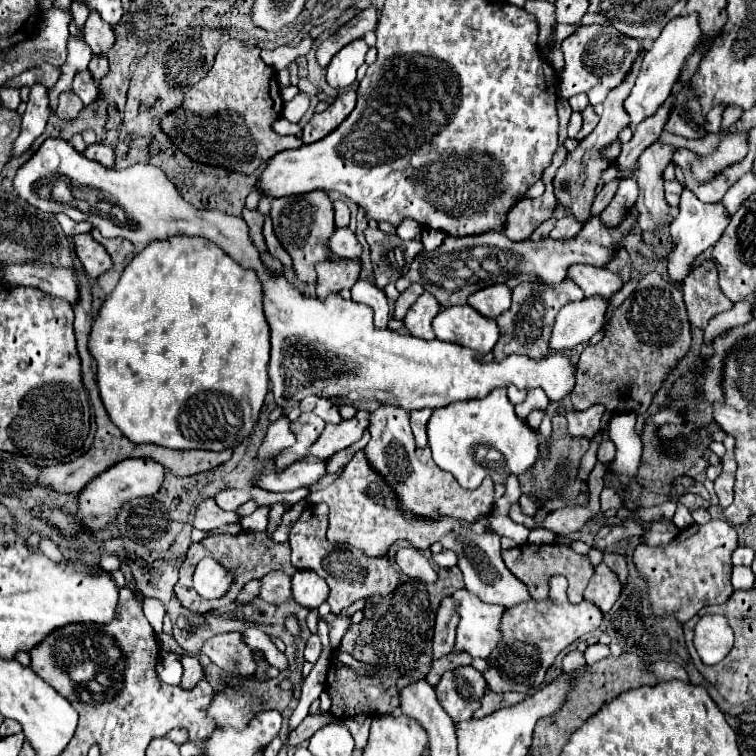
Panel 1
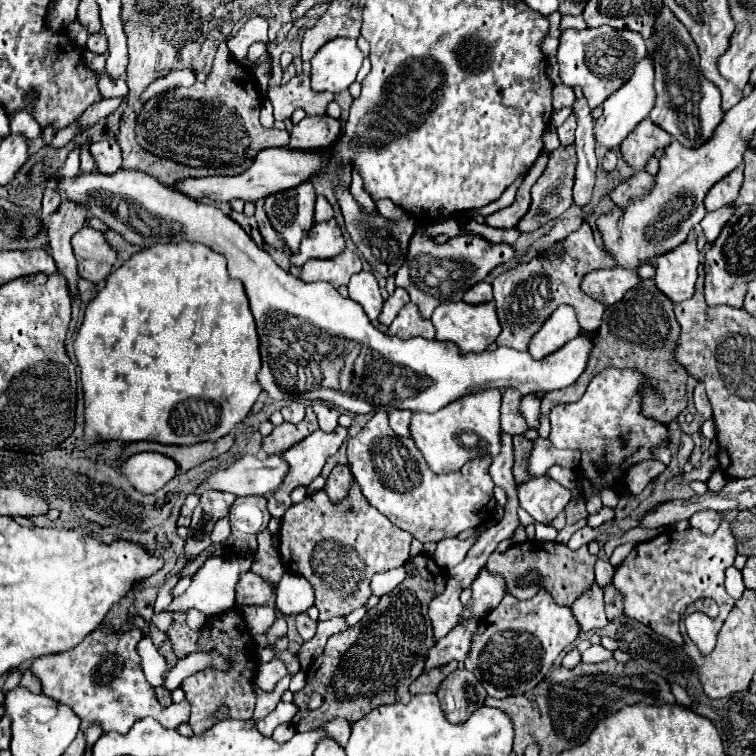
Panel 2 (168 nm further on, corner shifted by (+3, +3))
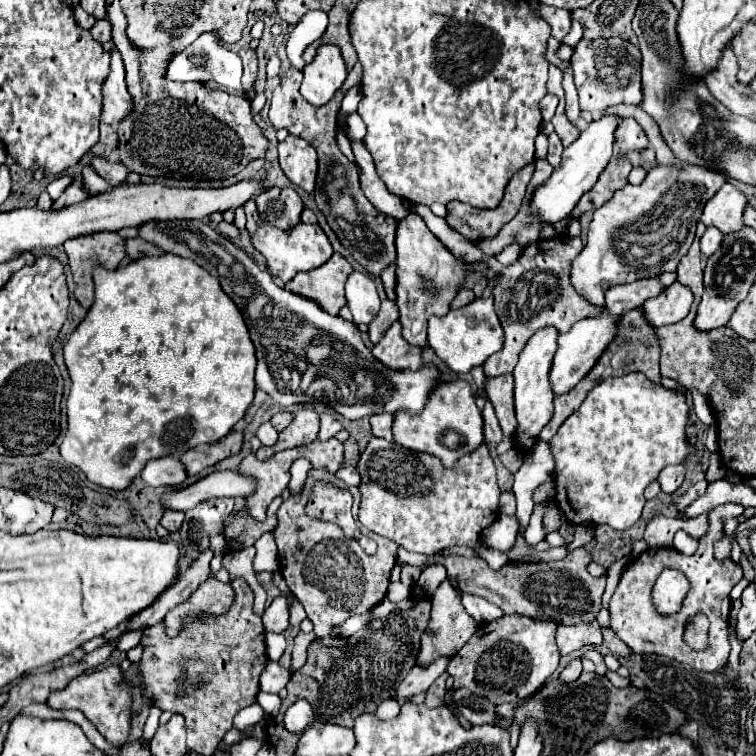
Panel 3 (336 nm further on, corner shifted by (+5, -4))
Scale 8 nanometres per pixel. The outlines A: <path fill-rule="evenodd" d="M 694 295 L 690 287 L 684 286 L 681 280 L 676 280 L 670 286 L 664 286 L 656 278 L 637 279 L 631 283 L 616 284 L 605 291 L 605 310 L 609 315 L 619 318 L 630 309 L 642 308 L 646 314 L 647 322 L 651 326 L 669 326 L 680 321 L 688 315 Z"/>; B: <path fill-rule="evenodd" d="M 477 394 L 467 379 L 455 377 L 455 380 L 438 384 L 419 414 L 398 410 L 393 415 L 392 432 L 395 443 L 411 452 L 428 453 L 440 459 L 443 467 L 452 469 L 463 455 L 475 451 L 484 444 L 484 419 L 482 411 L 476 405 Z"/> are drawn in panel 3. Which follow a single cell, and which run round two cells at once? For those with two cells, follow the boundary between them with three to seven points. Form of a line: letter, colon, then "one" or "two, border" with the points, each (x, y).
A: two, border (665, 289), (648, 298), (641, 307)
B: one

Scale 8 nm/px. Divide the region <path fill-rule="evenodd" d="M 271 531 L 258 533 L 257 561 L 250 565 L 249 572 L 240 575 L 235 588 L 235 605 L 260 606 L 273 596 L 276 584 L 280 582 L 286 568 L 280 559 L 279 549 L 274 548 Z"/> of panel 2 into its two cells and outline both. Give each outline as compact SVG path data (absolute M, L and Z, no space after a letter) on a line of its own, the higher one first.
M268 529L262 530L258 533L258 548L255 556L257 561L250 565L249 571L257 574L260 579L264 579L265 583L276 584L280 582L282 575L286 573L286 568L280 559L279 549L274 548L271 531Z
M244 572L236 583L235 605L241 606L260 606L266 603L273 596L275 587L272 584L265 583L257 574Z

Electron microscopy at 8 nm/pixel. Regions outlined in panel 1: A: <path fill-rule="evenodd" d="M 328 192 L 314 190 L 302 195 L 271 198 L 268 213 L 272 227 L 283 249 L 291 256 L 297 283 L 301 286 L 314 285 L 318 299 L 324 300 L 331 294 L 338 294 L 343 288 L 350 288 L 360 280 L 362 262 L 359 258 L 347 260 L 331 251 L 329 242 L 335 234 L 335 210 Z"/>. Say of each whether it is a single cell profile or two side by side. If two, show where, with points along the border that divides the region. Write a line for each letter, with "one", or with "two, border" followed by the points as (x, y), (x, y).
A: two, border (348, 260), (322, 260), (314, 268), (316, 286)

